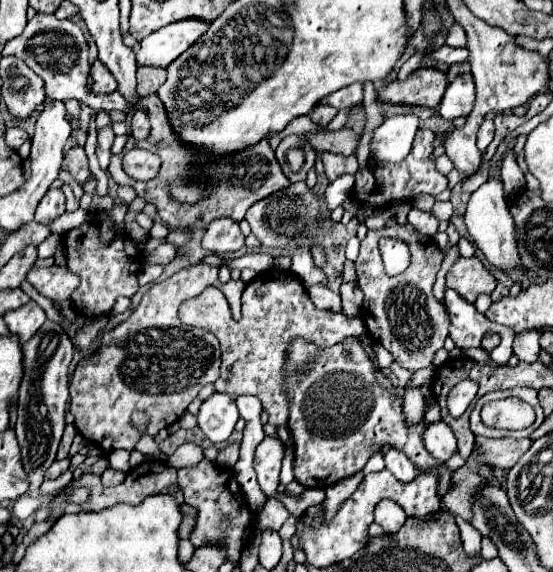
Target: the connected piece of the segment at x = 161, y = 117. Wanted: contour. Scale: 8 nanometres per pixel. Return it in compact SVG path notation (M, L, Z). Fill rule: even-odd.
M157 95L153 97L137 97L137 107L149 113L151 119L151 133L145 141L133 143L133 147L147 149L151 153L157 153L161 157L161 169L159 175L151 181L135 181L123 171L123 153L112 155L108 167L108 173L118 185L129 185L137 191L137 195L145 197L149 203L157 205L159 217L171 225L173 229L183 231L195 231L195 229L207 229L213 219L219 217L231 217L233 221L241 221L247 213L247 209L257 203L259 199L275 193L277 189L283 189L289 185L289 179L283 175L275 151L269 147L267 139L261 139L259 145L251 145L243 151L213 159L205 153L201 153L195 145L183 143L177 133L173 133L173 127L169 125L169 117L165 113L165 105L161 105L161 99ZM179 183L199 183L203 191L207 191L207 197L193 205L185 205L179 201L173 201L169 197L169 187Z

